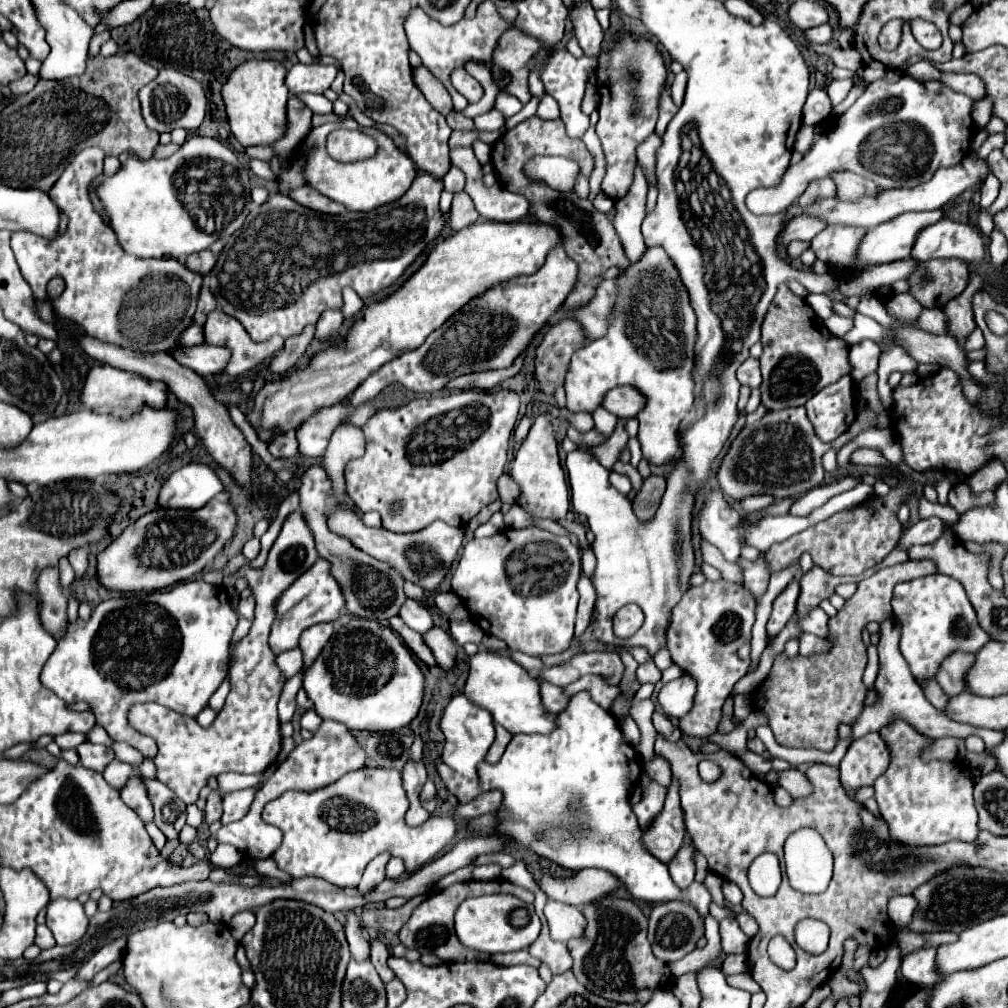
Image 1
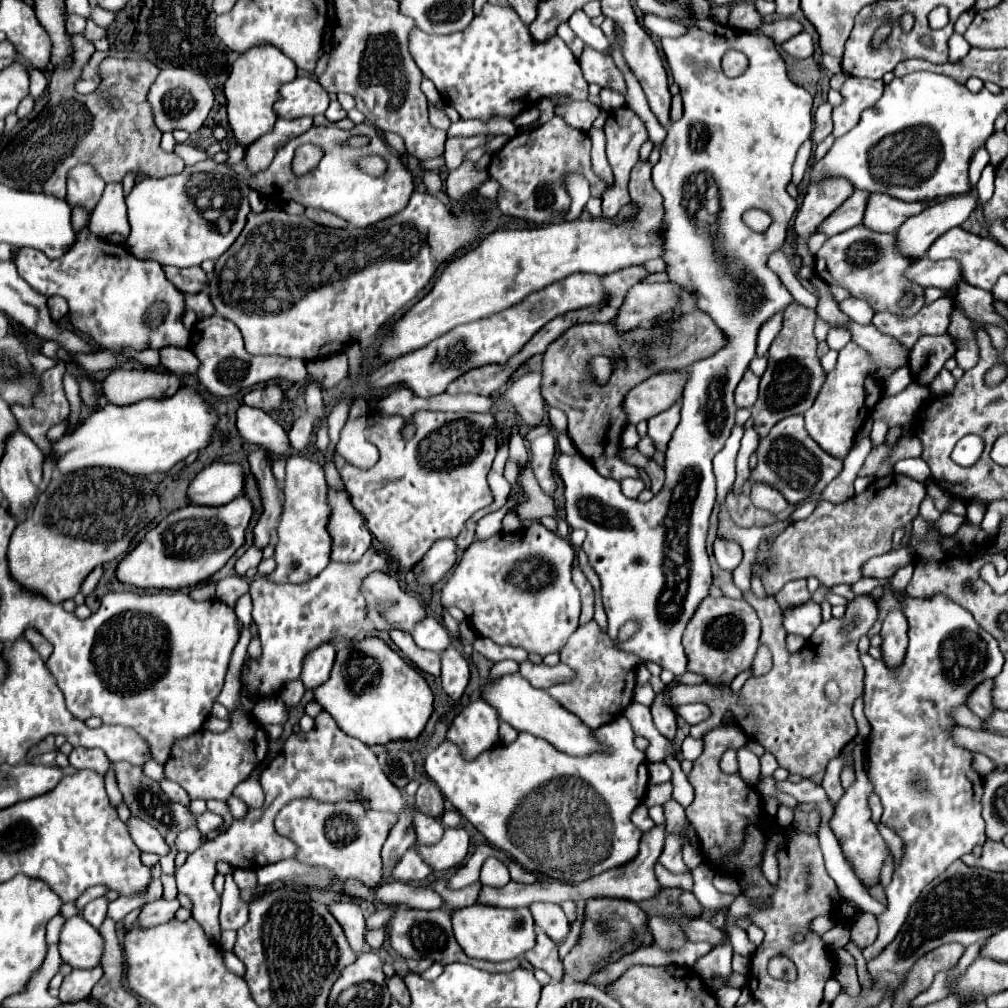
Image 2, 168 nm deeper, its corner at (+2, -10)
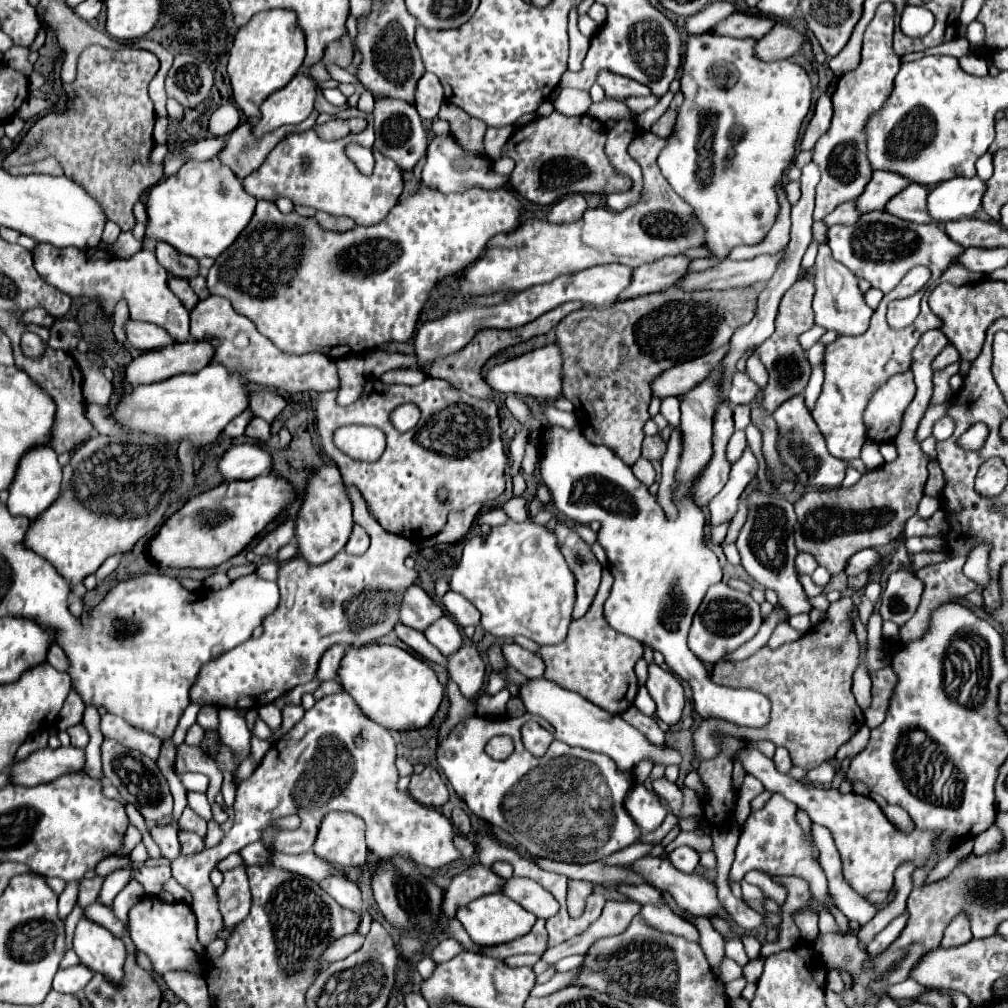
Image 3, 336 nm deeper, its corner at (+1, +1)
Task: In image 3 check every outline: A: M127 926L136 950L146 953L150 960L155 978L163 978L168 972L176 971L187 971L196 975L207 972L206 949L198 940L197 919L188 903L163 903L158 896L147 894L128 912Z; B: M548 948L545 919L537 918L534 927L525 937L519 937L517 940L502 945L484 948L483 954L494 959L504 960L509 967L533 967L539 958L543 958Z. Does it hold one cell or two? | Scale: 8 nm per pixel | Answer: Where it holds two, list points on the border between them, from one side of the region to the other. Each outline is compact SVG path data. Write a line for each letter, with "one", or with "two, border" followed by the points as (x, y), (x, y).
A: one
B: two, border (538, 958), (532, 953), (520, 953), (506, 956), (502, 959)

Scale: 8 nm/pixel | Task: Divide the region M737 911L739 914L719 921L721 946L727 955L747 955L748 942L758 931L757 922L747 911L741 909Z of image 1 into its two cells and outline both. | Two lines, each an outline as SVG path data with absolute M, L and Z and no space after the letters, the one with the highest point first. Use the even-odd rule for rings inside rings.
M741 909L737 911L739 914L733 914L733 917L737 920L737 923L739 924L741 930L743 930L743 933L751 939L752 936L754 936L754 934L758 931L758 924L755 919L747 913L747 911Z
M727 917L719 921L719 932L721 937L721 946L724 952L728 954L748 953L749 937L743 933L735 917Z

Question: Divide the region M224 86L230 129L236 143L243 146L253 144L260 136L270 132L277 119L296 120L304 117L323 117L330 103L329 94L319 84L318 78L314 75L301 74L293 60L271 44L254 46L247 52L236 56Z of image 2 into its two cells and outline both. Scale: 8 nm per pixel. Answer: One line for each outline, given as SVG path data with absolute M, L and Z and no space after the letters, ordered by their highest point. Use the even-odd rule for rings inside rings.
M263 44L254 46L253 48L243 52L243 54L235 57L231 65L231 73L224 83L224 96L226 96L226 111L228 114L229 125L234 135L236 143L249 146L256 142L260 136L264 136L273 129L273 125L277 121L277 115L273 111L274 105L279 100L279 88L292 82L300 72L296 64L283 54L279 48L271 44Z
M301 73L279 88L279 97L273 111L278 119L284 120L323 117L330 103L329 94L318 78Z

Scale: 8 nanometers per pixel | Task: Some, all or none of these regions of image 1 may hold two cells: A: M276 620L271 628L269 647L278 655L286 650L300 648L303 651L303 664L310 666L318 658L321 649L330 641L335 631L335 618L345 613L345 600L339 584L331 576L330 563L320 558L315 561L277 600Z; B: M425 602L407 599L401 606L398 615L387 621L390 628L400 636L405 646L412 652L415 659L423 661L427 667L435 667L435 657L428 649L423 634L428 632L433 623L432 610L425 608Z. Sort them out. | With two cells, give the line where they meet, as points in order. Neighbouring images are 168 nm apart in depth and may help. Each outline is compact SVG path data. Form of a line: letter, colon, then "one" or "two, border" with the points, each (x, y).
A: two, border (334, 624), (322, 621), (310, 625), (299, 636), (298, 646)
B: two, border (397, 615), (412, 629), (422, 634)

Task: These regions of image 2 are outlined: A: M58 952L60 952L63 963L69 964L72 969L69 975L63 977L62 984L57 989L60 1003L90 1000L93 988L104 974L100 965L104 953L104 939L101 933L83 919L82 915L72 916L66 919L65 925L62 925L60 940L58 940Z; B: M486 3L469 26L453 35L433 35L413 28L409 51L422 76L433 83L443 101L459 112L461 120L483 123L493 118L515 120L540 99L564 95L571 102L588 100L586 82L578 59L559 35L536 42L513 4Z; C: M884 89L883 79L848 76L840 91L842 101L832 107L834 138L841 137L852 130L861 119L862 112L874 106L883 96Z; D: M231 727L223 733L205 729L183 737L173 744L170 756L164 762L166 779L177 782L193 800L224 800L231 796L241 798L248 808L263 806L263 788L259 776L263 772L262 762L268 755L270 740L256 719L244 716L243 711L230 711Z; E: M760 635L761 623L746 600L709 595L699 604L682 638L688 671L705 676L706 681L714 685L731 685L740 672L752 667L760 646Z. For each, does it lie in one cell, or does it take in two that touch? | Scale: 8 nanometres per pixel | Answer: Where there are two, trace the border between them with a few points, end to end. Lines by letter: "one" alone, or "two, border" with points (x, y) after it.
A: two, border (100, 965), (89, 969), (72, 969)
B: one
C: one
D: two, border (260, 766), (232, 791), (233, 794)
E: one

